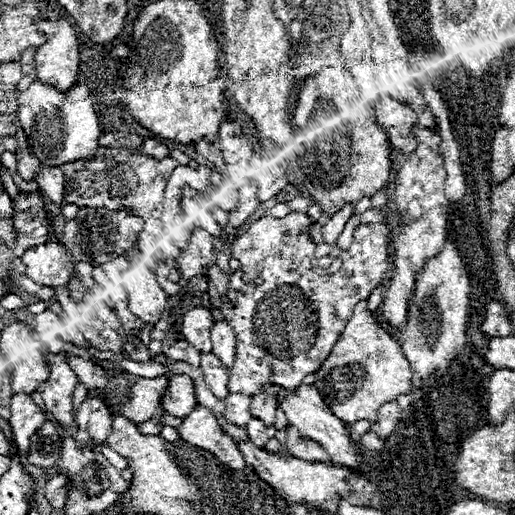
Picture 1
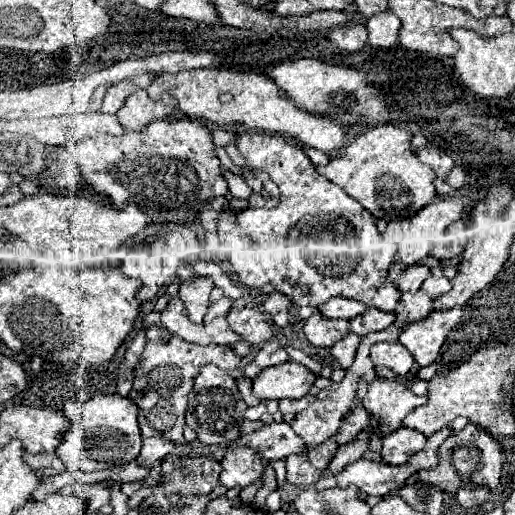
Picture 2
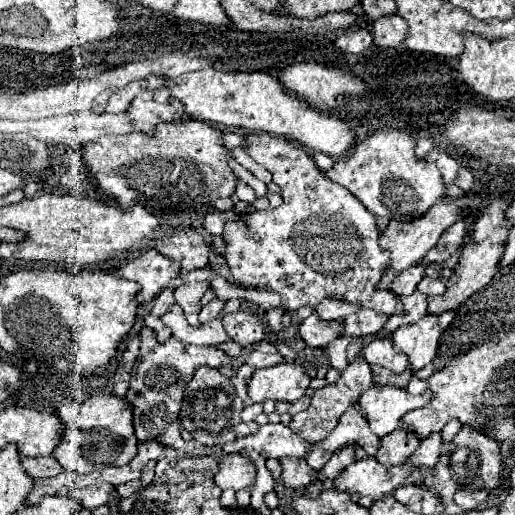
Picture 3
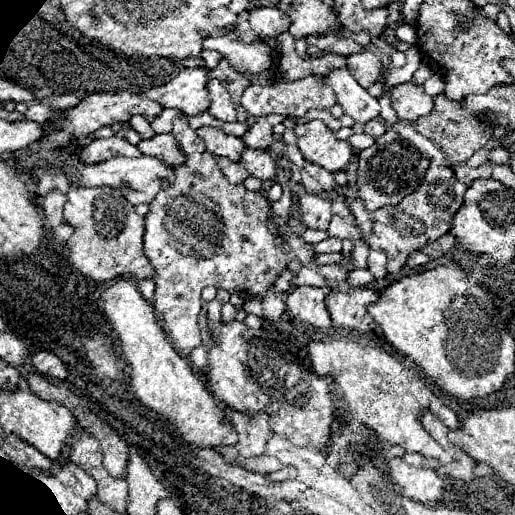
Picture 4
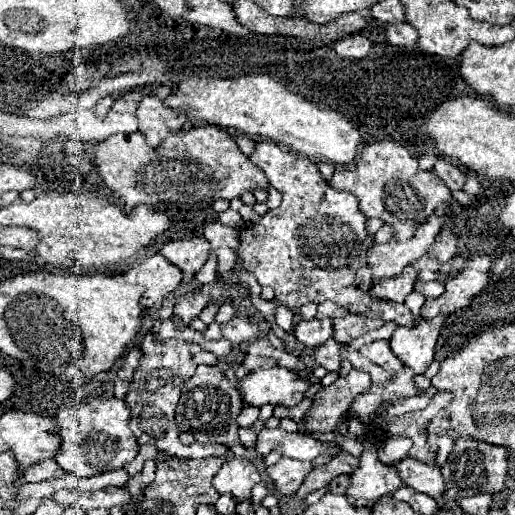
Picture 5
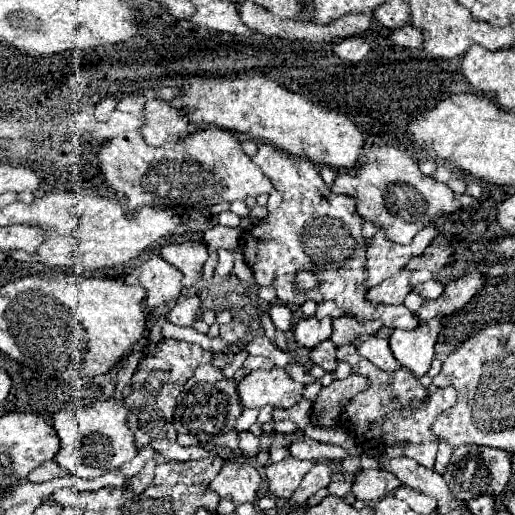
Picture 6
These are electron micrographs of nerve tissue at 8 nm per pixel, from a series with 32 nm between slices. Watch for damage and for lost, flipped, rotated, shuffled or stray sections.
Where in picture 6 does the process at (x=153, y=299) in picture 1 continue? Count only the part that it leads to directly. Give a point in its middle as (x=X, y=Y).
(x=267, y=389)

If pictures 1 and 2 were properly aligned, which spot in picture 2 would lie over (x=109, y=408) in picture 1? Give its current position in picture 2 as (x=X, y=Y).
(x=394, y=429)

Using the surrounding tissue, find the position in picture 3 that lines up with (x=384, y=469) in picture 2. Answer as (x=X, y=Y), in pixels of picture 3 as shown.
(x=380, y=469)

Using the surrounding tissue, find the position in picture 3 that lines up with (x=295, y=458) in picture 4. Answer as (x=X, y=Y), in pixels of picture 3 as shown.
(x=103, y=124)

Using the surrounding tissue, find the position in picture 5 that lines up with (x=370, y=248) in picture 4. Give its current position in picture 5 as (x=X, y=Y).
(x=175, y=335)

